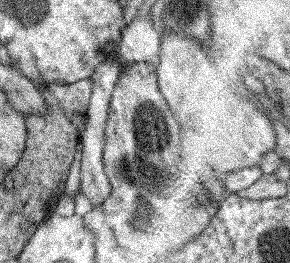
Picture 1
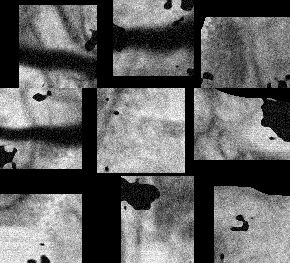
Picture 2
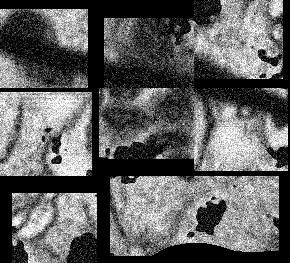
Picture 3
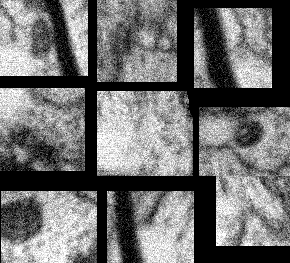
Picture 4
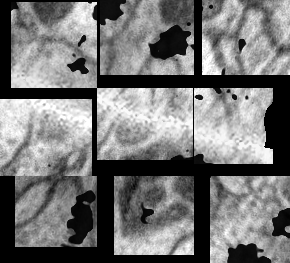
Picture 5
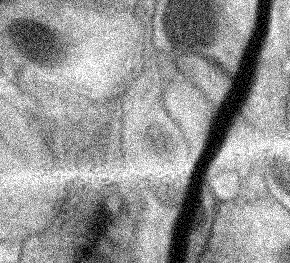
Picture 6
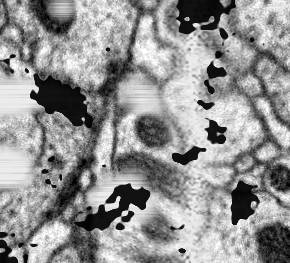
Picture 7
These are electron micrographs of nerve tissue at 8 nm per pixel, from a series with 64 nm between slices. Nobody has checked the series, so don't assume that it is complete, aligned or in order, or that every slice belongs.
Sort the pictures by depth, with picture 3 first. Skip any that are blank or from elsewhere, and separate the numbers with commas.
3, 2, 5, 6, 7, 1, 4

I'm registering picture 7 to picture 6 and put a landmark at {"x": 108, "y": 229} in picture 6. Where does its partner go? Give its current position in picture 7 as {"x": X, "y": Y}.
{"x": 77, "y": 198}

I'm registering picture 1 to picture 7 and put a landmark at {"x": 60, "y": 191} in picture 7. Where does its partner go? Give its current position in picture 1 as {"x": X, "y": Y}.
{"x": 51, "y": 196}

